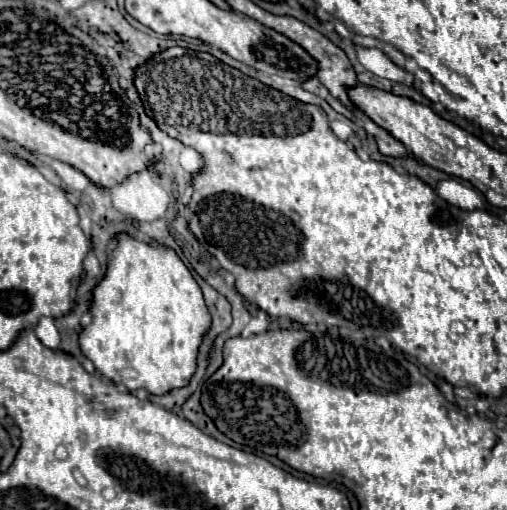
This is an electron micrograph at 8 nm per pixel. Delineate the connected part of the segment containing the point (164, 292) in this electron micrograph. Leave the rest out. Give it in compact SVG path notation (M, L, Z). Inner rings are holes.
M125 234L117 236L117 246L109 260L107 274L93 292L91 314L93 322L81 330L81 352L95 364L97 372L111 382L123 384L129 392L145 388L155 396L163 396L189 384L197 370L199 346L211 328L211 316L205 308L201 288L179 256L169 248L157 244L149 246ZM123 370L129 370L129 374L125 376Z

